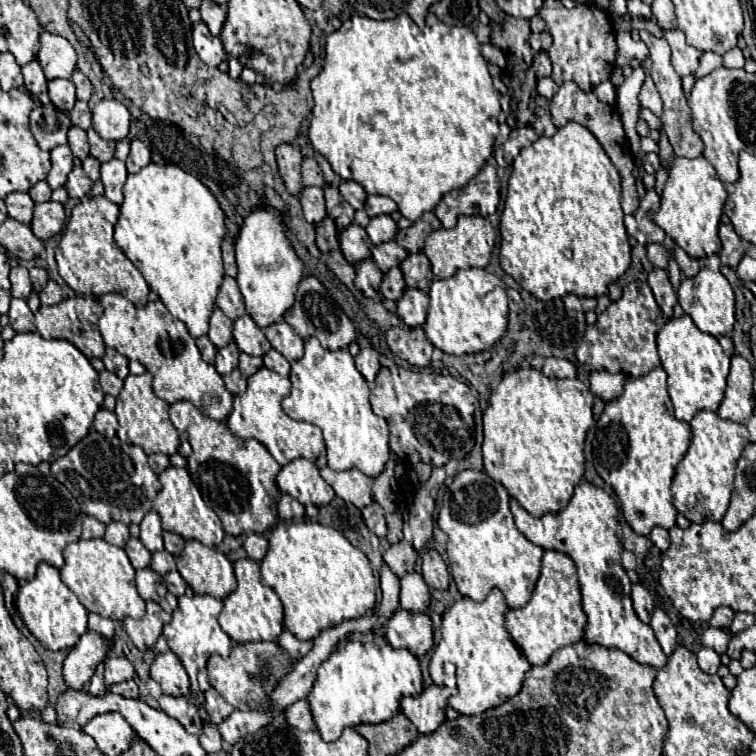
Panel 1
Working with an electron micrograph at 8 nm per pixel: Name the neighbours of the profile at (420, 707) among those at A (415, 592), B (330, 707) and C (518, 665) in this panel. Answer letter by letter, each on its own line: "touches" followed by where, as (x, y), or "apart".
A: apart
B: touches (408, 696)
C: touches (439, 685)

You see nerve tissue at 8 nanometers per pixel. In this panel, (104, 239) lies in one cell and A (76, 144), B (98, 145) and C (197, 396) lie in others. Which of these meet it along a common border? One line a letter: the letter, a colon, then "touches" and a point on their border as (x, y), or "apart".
A: apart
B: apart
C: touches (125, 297)

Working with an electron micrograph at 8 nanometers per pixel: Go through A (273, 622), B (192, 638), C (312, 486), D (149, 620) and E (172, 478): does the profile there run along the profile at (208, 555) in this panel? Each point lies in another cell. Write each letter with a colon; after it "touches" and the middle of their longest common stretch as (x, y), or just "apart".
A: touches (235, 580)
B: touches (209, 595)
C: apart
D: apart
E: touches (203, 543)

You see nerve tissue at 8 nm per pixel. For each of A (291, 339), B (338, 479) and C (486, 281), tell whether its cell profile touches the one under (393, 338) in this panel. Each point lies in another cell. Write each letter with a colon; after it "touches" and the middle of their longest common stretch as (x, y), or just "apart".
A: apart
B: apart
C: touches (427, 337)

